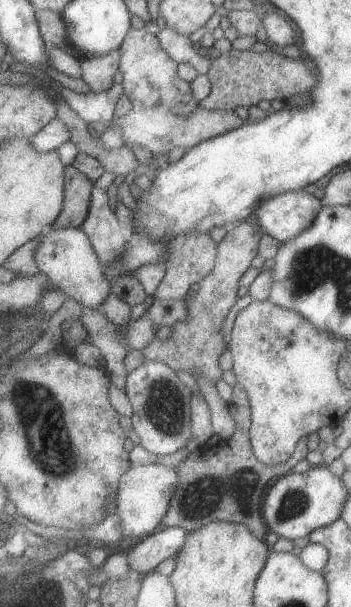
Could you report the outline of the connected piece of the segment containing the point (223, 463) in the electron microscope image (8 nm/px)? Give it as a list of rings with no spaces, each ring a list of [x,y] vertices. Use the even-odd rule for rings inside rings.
[[[238,383],[234,387],[229,409],[237,428],[235,434],[224,442],[223,449],[216,450],[217,458],[209,450],[195,450],[191,451],[179,466],[173,466],[173,470],[179,476],[179,482],[175,494],[169,500],[169,510],[161,522],[161,528],[178,527],[189,533],[217,520],[223,520],[243,524],[257,539],[266,537],[268,530],[262,516],[264,497],[274,480],[293,472],[294,467],[307,458],[309,436],[303,436],[297,442],[295,451],[287,462],[279,465],[262,464],[255,457],[251,447],[250,401],[247,392]]]

